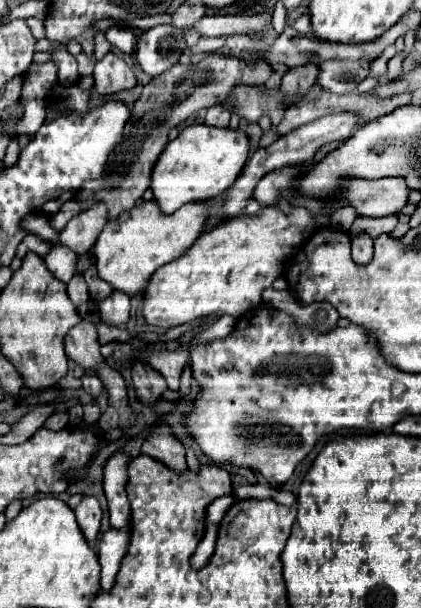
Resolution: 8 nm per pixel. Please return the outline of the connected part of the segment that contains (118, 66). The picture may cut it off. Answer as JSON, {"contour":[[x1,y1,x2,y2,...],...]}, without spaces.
{"contour":[[113,51,107,53,101,61,97,61,93,71,93,81,95,81,95,91,99,95,113,95,123,89,131,89,137,83,125,59]]}

